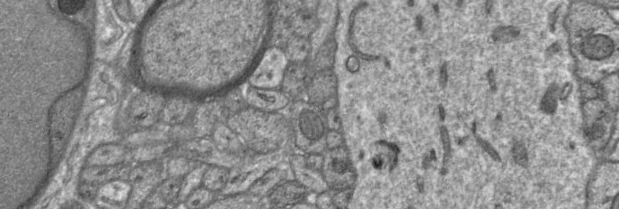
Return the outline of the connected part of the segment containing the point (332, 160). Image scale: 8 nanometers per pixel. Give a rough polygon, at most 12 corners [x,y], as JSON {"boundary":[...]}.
{"boundary":[[345,145],[327,149],[320,171],[331,191],[353,187]]}

